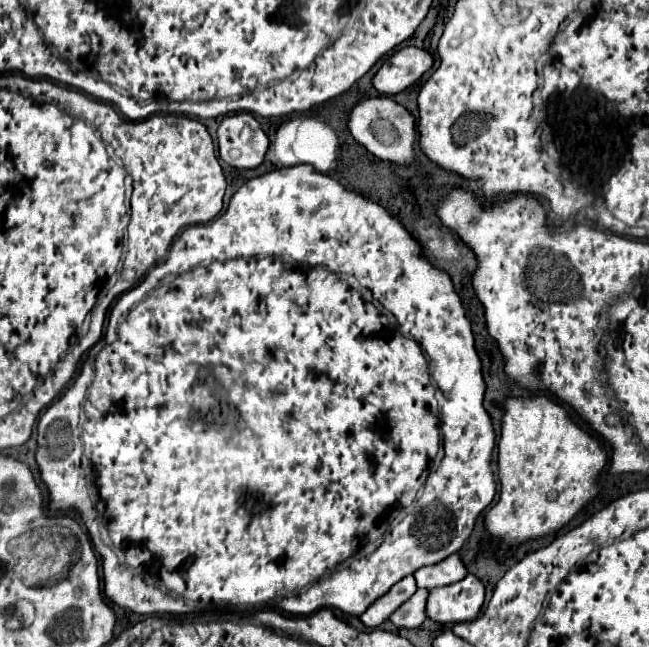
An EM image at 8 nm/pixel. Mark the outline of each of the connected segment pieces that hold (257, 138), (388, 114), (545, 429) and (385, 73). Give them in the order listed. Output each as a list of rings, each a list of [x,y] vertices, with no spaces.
[[[251,113],[227,115],[217,131],[219,155],[235,169],[255,169],[263,163],[269,139]]]
[[[389,97],[365,99],[357,103],[349,115],[349,131],[357,143],[361,143],[369,153],[379,159],[393,161],[397,165],[413,165],[415,163],[415,117],[399,103]]]
[[[511,397],[505,403],[503,429],[499,439],[499,479],[501,479],[501,497],[495,507],[485,515],[485,527],[491,535],[503,539],[505,543],[521,543],[527,539],[537,539],[561,529],[569,523],[581,507],[599,493],[597,475],[605,465],[605,451],[599,447],[599,441],[577,427],[565,409],[547,399],[533,397],[521,399]]]
[[[403,47],[389,57],[377,75],[373,85],[383,95],[397,95],[421,79],[425,71],[433,67],[433,57],[419,47]]]

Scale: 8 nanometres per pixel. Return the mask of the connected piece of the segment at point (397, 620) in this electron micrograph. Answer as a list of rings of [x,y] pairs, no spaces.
[[[417,589],[415,595],[407,599],[407,603],[403,603],[403,607],[395,611],[395,615],[391,615],[393,625],[405,627],[405,629],[417,629],[427,619],[427,613],[425,613],[427,593],[429,593],[427,589]]]

